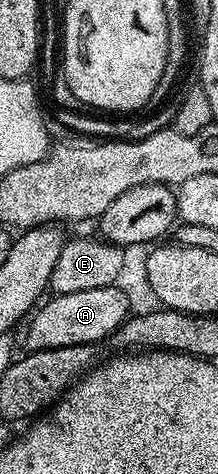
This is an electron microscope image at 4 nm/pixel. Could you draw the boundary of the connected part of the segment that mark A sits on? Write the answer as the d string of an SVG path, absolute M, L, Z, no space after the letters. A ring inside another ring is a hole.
M113 284L102 288L90 288L86 292L70 292L49 297L31 315L33 318L28 326L27 349L49 350L91 342L103 343L130 317L128 298L119 290L120 288L119 285Z

